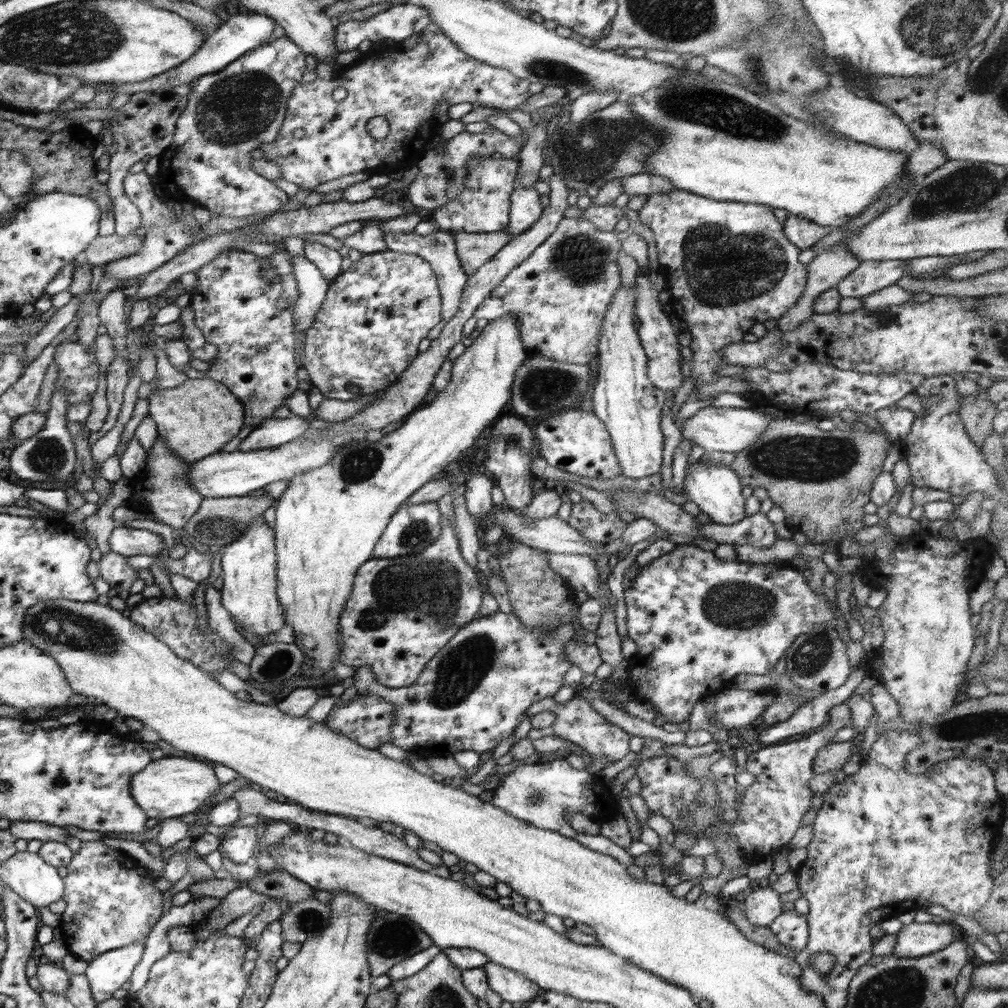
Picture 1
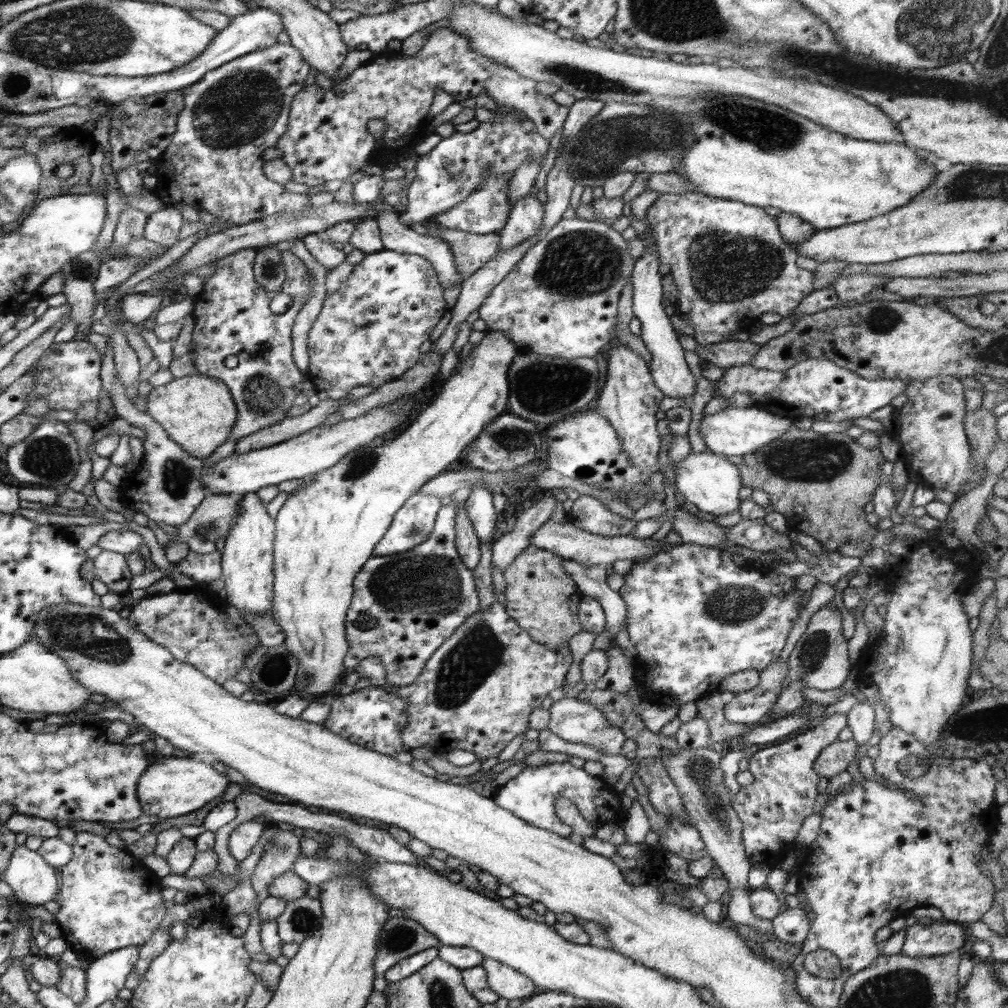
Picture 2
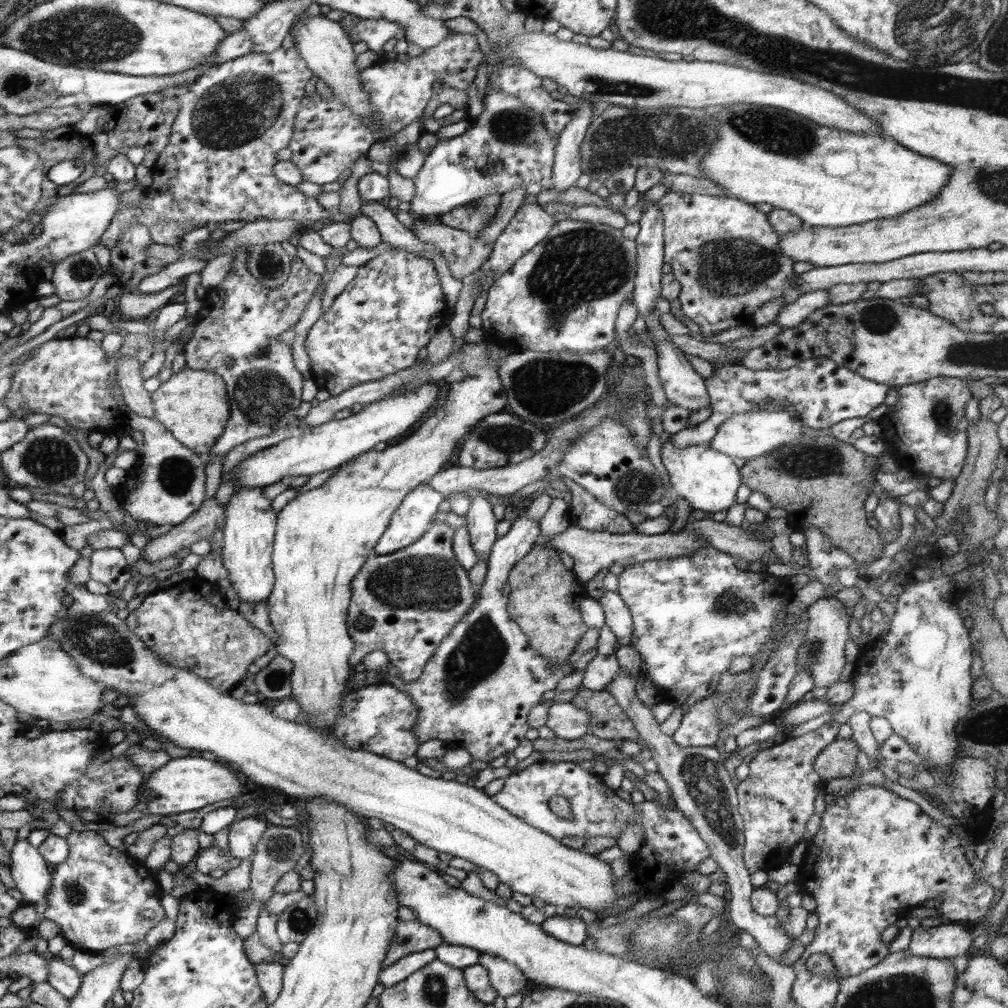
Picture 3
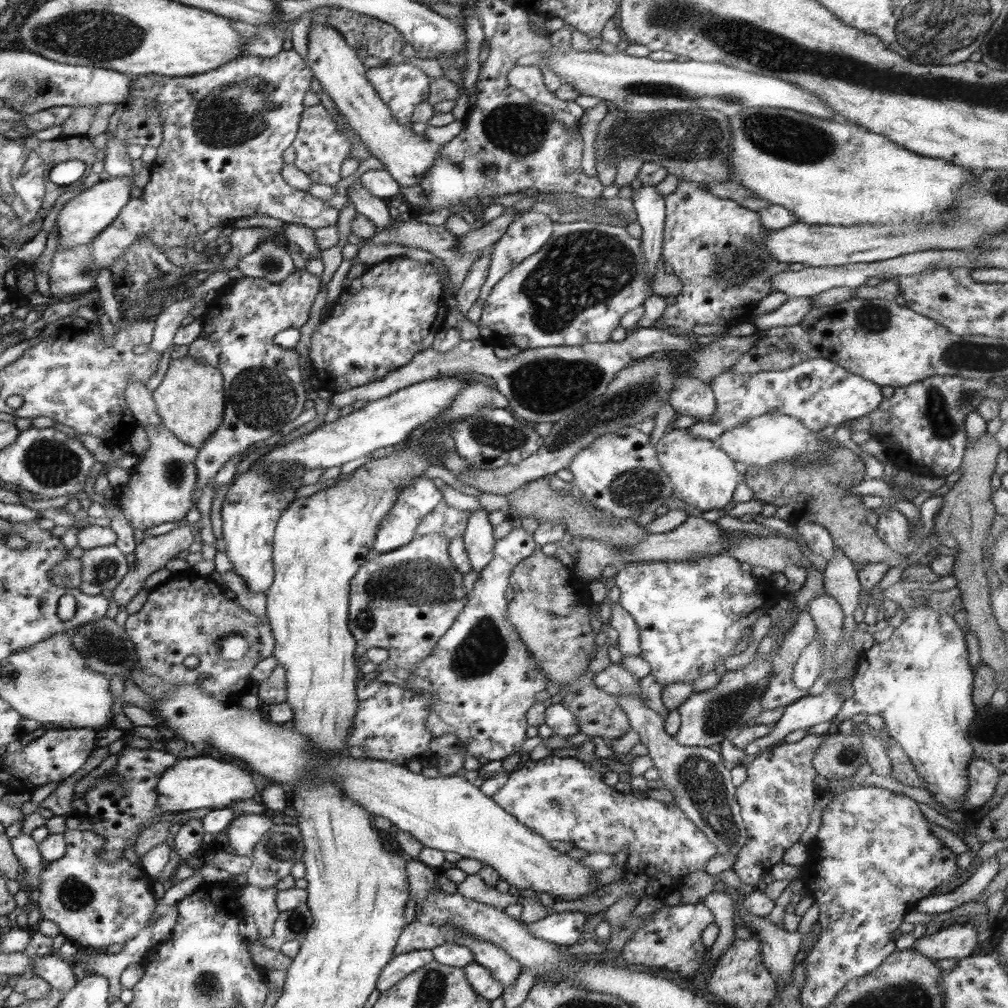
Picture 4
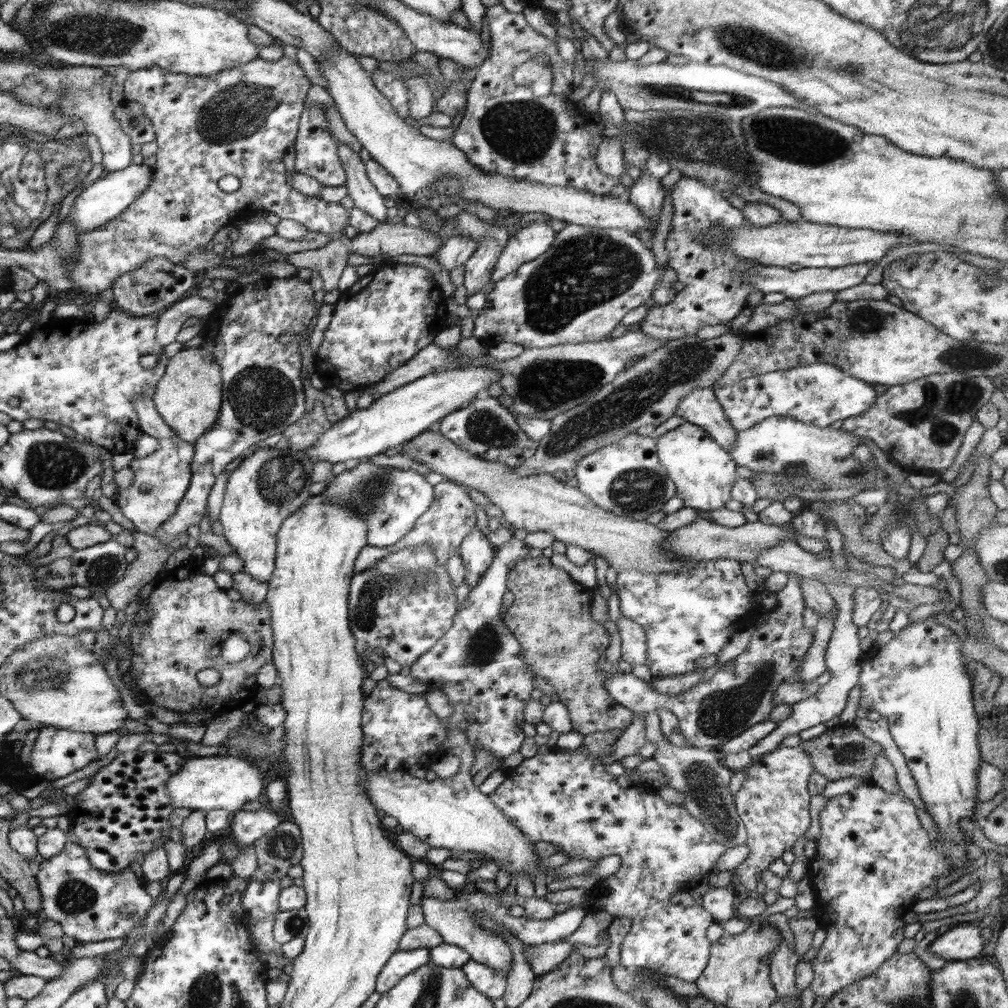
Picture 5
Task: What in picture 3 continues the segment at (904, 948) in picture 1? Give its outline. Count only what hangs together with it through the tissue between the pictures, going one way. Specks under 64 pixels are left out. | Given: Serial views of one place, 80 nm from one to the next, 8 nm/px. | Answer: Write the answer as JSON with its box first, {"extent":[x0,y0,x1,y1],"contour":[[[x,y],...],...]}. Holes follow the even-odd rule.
{"extent":[907,921,974,958],"contour":[[[943,921],[935,928],[914,930],[907,950],[919,957],[952,958],[974,953],[972,942],[972,934],[961,922]]]}

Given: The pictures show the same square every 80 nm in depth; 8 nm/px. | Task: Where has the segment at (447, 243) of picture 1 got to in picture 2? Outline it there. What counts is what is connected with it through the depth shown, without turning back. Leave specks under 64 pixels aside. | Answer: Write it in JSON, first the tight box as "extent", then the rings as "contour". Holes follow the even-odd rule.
{"extent":[374,205,464,290],"contour":[[[383,205],[378,208],[374,219],[381,232],[383,247],[386,250],[393,250],[399,253],[417,254],[423,259],[430,261],[439,276],[439,282],[443,286],[443,290],[448,289],[448,287],[454,283],[462,284],[464,278],[457,273],[448,244],[441,240],[441,238],[416,233],[411,227],[406,226],[399,219],[399,215],[400,211],[398,209],[391,209]]]}

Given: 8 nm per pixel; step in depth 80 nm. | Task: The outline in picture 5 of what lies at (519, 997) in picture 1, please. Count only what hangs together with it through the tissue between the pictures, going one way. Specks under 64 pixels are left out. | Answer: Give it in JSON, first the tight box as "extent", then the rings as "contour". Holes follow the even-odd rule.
{"extent":[422,896,512,976],"contour":[[[455,896],[449,900],[439,900],[432,897],[422,899],[422,912],[424,913],[425,924],[436,929],[443,938],[444,943],[455,944],[463,948],[472,960],[490,965],[492,968],[501,970],[506,976],[509,973],[512,962],[512,951],[510,945],[499,937],[494,931],[482,928],[474,918],[466,912],[461,898]]]}

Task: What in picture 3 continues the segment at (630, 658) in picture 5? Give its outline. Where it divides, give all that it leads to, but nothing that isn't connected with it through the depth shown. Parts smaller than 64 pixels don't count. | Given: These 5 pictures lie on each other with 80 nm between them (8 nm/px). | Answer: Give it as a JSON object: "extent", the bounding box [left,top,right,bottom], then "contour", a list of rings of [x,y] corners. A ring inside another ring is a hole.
{"extent":[600,590,633,646],"contour":[[[608,590],[600,598],[600,602],[605,612],[605,624],[617,636],[621,646],[631,645],[633,639],[633,618],[631,612],[619,595],[618,591]]]}

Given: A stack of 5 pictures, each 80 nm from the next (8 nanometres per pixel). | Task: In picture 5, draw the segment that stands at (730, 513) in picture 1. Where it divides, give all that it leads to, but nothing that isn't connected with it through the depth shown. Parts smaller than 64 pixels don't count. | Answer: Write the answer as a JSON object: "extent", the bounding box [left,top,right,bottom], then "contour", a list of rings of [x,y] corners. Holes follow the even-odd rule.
{"extent":[656,422,740,510],"contour":[[[683,422],[675,430],[666,432],[656,440],[656,454],[658,460],[666,468],[670,480],[676,485],[676,494],[683,500],[684,507],[690,507],[698,510],[718,510],[724,508],[726,502],[731,499],[730,491],[734,483],[740,478],[736,473],[736,462],[731,457],[730,452],[724,451],[716,441],[710,439],[710,435],[691,422]]]}

